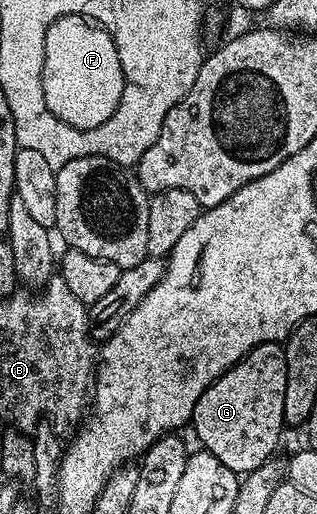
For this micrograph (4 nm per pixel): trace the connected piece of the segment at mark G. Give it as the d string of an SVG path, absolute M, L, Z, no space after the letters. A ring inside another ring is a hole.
M270 341L251 349L197 399L189 422L206 452L212 453L236 475L246 475L276 456L279 436L285 432L285 379L283 345Z

